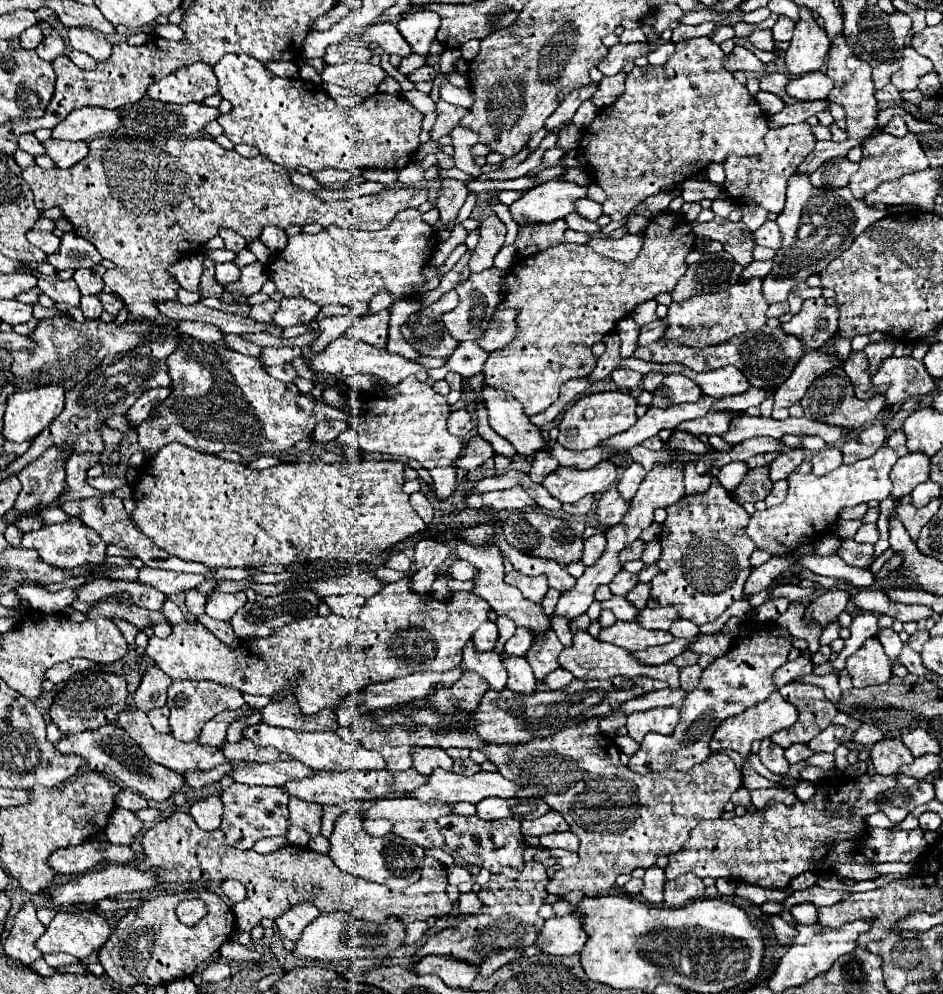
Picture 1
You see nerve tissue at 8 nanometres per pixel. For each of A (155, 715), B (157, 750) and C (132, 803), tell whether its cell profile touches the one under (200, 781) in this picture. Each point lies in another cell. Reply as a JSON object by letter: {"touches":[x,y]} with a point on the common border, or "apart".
{"A":"apart","B":{"touches":[204,770]},"C":"apart"}

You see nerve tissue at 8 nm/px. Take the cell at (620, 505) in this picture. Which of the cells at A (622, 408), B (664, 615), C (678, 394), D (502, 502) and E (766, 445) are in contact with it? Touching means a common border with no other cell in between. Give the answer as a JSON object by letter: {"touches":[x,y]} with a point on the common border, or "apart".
{"A":"apart","B":"apart","C":"apart","D":"apart","E":"apart"}

